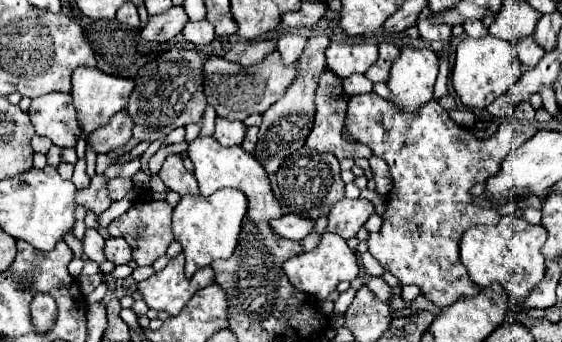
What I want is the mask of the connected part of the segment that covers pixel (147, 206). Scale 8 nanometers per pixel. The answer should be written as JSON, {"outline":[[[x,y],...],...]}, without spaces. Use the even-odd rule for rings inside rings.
{"outline":[[[141,196],[137,200],[137,204],[133,208],[129,208],[123,216],[115,218],[107,232],[109,236],[125,236],[125,234],[133,234],[139,240],[137,250],[133,250],[133,260],[139,266],[147,266],[153,264],[159,256],[163,256],[167,252],[167,246],[173,242],[173,230],[171,230],[171,216],[173,216],[173,208],[167,206],[167,202],[151,202],[149,196]],[[137,228],[143,228],[143,236],[137,234]]]}

